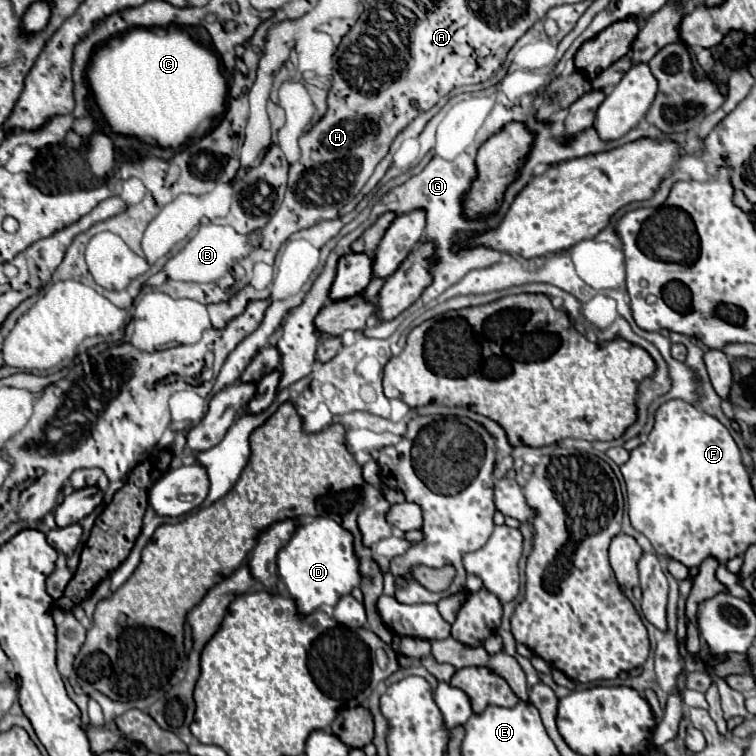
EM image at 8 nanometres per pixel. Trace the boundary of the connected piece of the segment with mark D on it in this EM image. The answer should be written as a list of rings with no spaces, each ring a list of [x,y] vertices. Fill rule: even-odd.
[[[316,517],[300,525],[278,553],[278,573],[286,581],[288,593],[300,613],[312,613],[322,605],[334,607],[342,595],[348,595],[360,583],[352,535],[328,517]]]

